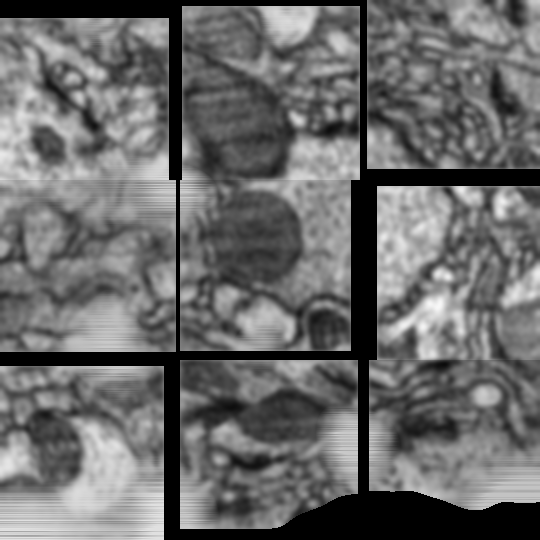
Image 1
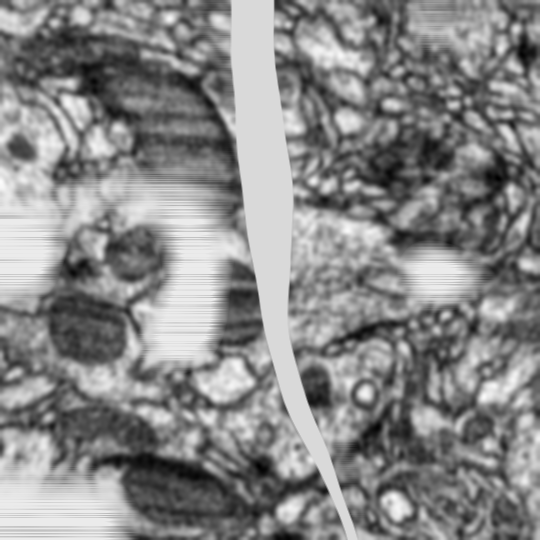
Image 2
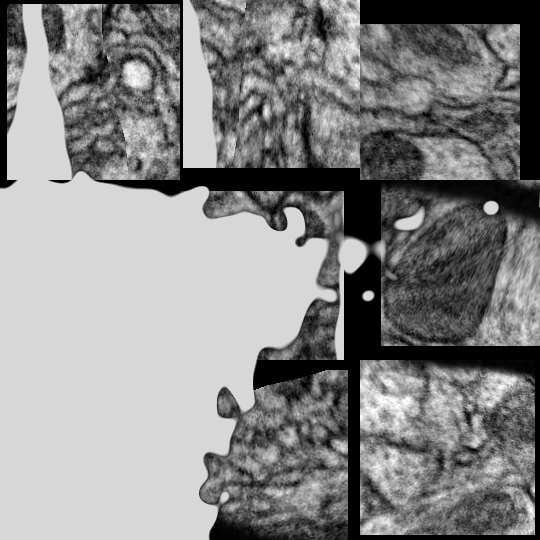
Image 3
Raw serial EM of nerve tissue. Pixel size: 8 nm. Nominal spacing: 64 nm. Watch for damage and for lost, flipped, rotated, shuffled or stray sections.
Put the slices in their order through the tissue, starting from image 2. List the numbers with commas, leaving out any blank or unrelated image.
2, 3, 1

